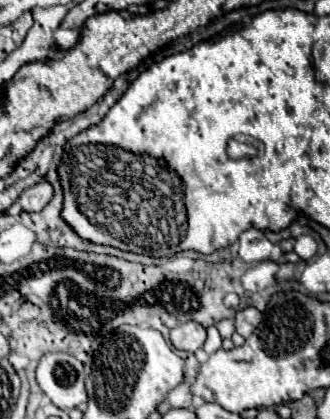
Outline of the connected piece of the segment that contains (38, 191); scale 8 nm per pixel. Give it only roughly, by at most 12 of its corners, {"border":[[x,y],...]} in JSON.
{"border":[[39,182],[17,198],[25,212],[37,212],[53,196],[51,184]]}

